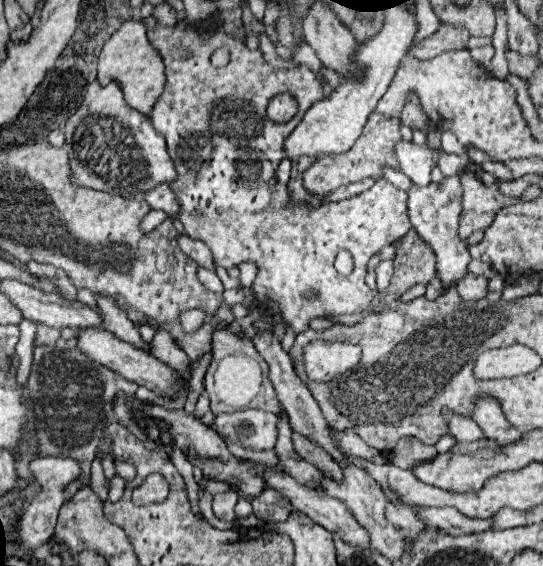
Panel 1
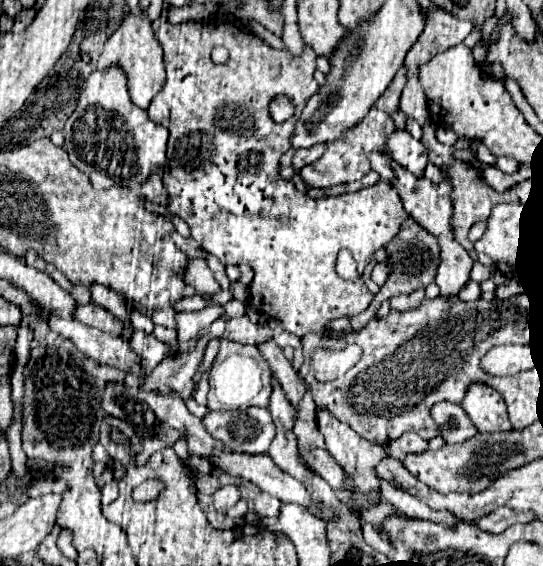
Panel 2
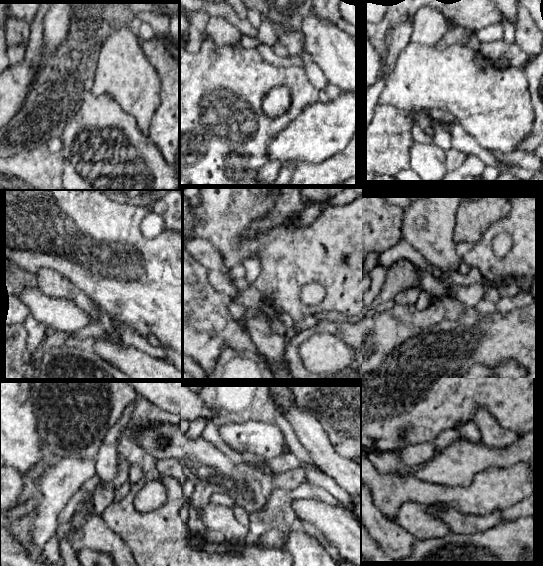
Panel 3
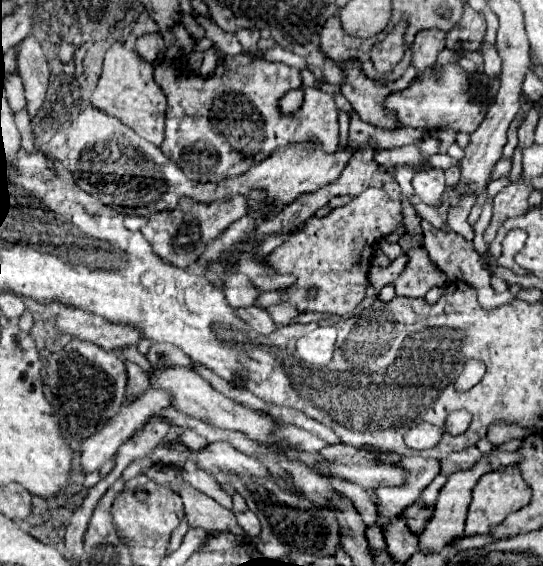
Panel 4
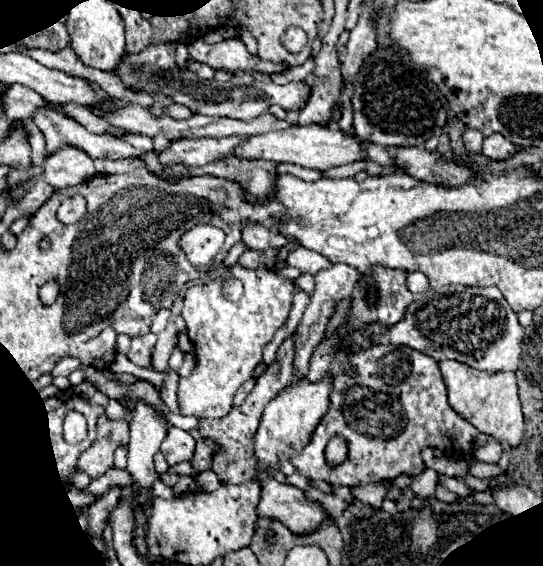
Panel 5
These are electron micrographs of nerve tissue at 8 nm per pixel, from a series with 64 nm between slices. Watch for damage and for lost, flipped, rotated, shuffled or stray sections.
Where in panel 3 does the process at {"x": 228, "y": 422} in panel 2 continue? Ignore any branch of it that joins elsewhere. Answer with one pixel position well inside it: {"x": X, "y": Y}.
{"x": 264, "y": 441}

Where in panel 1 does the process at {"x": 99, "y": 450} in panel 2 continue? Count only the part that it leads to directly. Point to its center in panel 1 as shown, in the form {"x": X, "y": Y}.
{"x": 100, "y": 484}

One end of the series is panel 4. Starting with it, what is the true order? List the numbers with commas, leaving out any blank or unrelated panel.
4, 5, 3, 1, 2

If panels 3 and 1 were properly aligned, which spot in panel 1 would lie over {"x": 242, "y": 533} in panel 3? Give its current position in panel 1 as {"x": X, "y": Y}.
{"x": 245, "y": 523}

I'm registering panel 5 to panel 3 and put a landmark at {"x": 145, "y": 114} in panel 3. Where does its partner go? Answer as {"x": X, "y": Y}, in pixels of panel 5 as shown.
{"x": 458, "y": 384}

